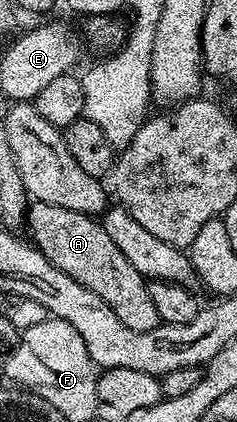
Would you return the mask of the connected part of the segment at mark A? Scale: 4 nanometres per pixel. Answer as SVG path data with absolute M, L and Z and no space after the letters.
M33 200L27 209L28 239L34 248L38 248L45 257L63 274L75 278L87 290L99 294L111 310L123 322L123 326L131 326L131 330L146 332L156 328L159 321L155 314L155 302L151 302L151 294L145 277L123 258L123 253L111 242L107 230L103 230L100 219L85 212L67 210L63 206L51 206L47 202Z

